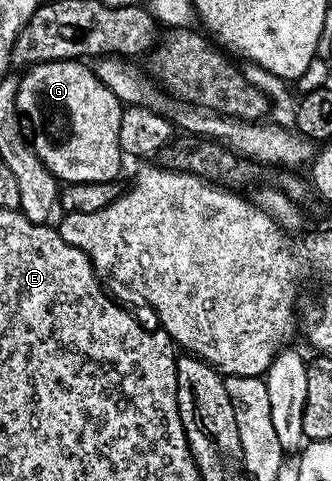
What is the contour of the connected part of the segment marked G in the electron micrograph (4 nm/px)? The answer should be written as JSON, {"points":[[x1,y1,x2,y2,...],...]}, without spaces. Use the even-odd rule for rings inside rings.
{"points":[[51,60,33,64,18,80,16,110,20,114,20,127,24,129,34,154,42,158,46,170,50,170,57,181,64,184,78,182,115,181,120,172,122,153,118,142,118,126,122,105,96,76,87,63,79,60]]}

